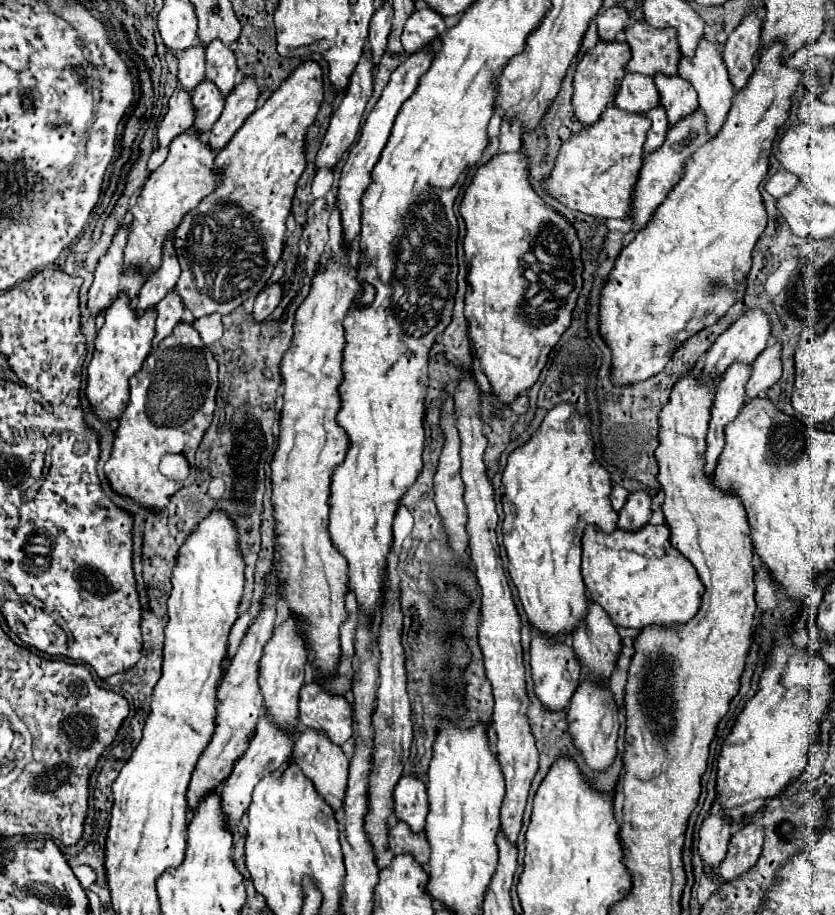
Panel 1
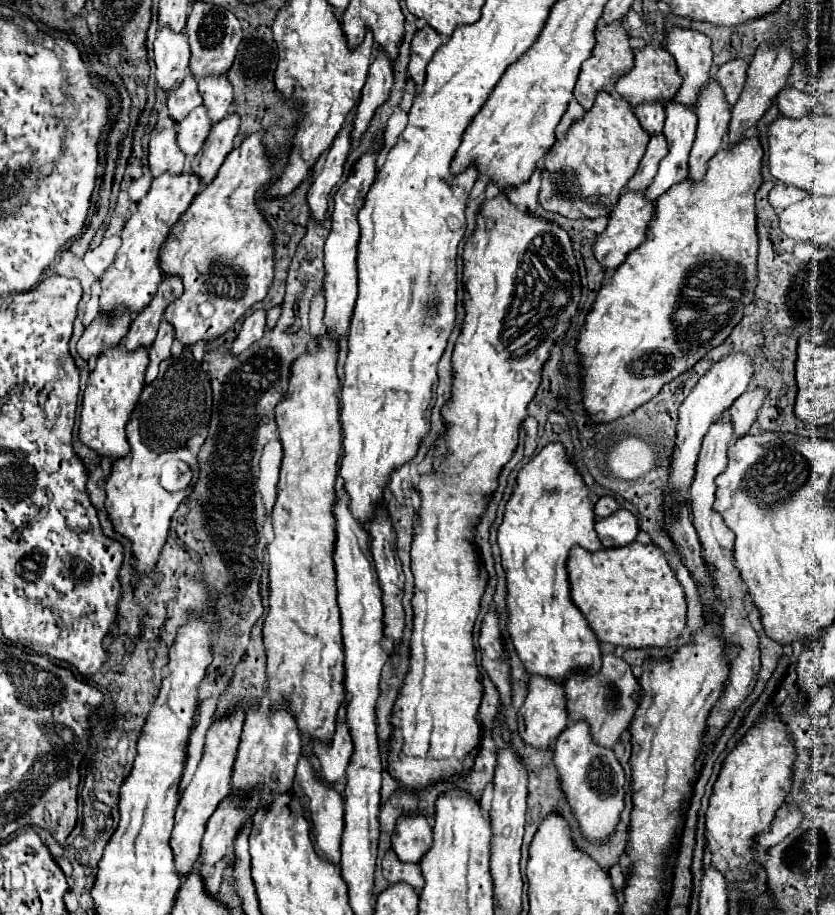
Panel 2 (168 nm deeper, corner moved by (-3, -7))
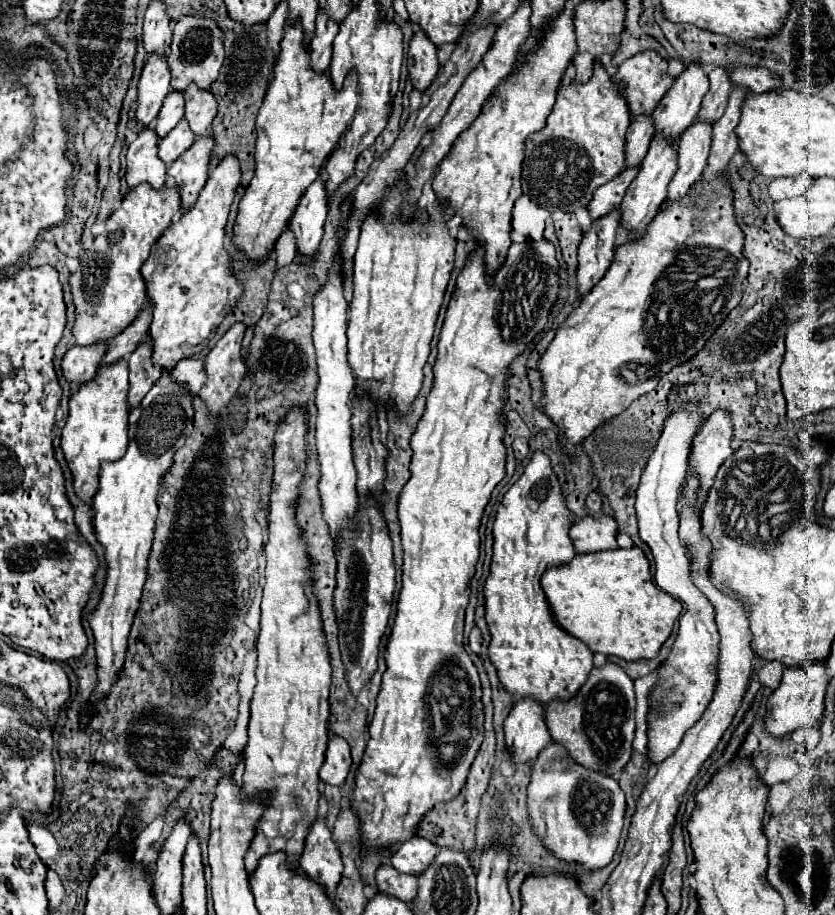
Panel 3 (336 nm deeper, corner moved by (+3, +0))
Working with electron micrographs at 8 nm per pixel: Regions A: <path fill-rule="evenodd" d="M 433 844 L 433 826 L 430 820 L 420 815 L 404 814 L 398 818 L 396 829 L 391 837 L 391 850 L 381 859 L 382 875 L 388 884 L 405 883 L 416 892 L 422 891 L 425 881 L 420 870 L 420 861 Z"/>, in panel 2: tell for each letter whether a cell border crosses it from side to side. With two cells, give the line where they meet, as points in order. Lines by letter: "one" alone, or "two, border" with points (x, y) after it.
A: two, border (390, 850), (402, 862), (417, 862), (419, 864)

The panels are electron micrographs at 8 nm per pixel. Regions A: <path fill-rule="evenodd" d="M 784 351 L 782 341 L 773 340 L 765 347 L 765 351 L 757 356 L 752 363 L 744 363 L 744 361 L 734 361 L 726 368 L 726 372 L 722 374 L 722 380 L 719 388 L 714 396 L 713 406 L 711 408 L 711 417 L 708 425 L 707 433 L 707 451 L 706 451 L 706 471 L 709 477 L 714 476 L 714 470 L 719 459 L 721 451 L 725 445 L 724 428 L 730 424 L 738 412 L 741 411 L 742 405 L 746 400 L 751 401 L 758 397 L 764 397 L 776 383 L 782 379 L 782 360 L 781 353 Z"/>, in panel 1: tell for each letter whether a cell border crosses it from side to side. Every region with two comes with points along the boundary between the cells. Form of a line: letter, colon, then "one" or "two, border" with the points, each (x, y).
A: two, border (752, 362), (752, 371), (745, 387), (745, 397), (747, 399)

